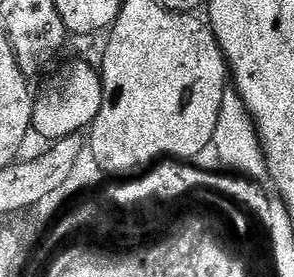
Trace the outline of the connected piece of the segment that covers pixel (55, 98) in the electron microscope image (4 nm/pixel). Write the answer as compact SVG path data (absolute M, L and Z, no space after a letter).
M81 60L67 64L59 74L57 88L51 88L34 99L32 131L35 136L39 135L48 142L83 132L95 122L103 102L104 90L100 71Z

